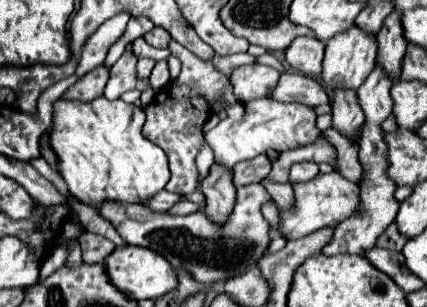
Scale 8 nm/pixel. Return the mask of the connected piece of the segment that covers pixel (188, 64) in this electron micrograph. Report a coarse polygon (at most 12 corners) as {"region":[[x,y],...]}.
{"region":[[176,40],[182,70],[162,86],[142,134],[170,162],[168,192],[198,186],[212,104],[236,102],[228,78]]}

